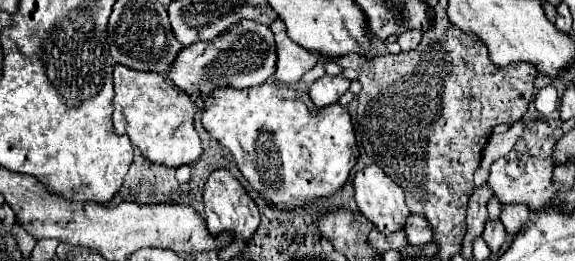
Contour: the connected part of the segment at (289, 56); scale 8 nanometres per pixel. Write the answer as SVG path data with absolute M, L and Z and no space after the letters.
M282 20L270 24L274 36L276 36L276 48L278 48L278 68L272 76L276 82L282 84L296 84L310 68L316 66L320 60L318 54L310 54L310 50L302 50L296 42L290 42L286 34L286 26L282 26Z

